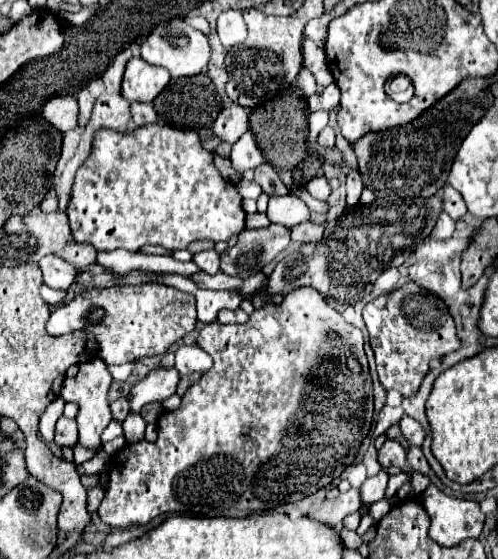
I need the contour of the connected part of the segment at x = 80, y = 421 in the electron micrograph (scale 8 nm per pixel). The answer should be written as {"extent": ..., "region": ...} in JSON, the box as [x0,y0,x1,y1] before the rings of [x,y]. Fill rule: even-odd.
{"extent":[61,359,113,449],"region":[[[91,359],[79,365],[79,373],[73,379],[65,379],[63,381],[63,389],[61,389],[61,397],[65,401],[73,401],[79,405],[79,415],[77,415],[77,425],[79,425],[79,445],[87,447],[87,449],[103,449],[103,441],[101,441],[101,433],[103,429],[111,423],[111,411],[109,411],[109,403],[107,403],[107,389],[111,385],[113,377],[107,371],[107,365],[101,359]]]}

